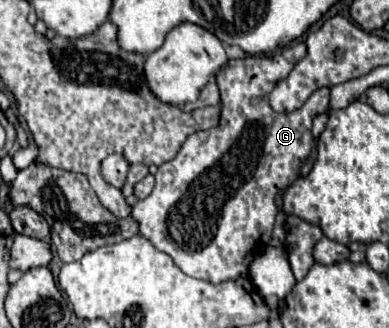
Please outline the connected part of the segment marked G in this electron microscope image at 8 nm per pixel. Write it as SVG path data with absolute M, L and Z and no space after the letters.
M299 41L293 47L285 47L273 55L247 55L245 59L233 59L217 73L217 85L221 89L221 121L215 129L189 135L181 151L173 161L159 167L155 175L153 191L133 207L133 217L139 223L141 235L149 239L159 251L171 255L175 265L197 279L211 283L235 281L247 273L249 263L255 259L255 249L265 249L271 239L275 223L275 195L289 187L299 177L299 167L313 153L315 141L311 135L311 121L317 113L329 109L329 97L321 97L321 103L307 105L299 113L277 113L269 107L267 95L273 85L283 79L305 55L305 43Z

